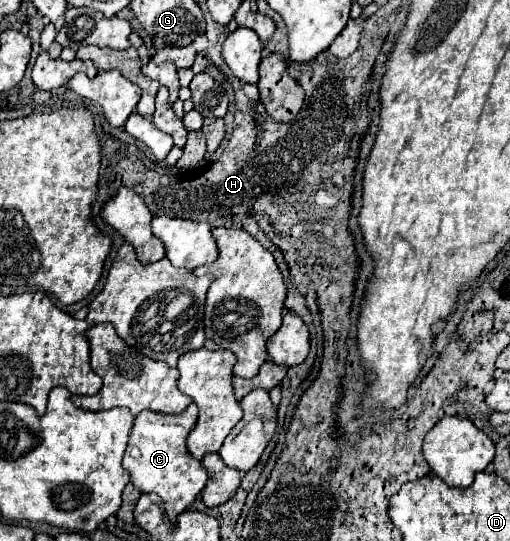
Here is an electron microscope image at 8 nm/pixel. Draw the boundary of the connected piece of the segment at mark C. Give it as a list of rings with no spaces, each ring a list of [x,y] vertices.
[[[190,404],[182,414],[140,412],[134,418],[128,448],[122,458],[122,466],[130,472],[130,482],[140,492],[156,492],[164,500],[164,510],[174,524],[177,523],[178,514],[194,502],[208,480],[208,474],[200,460],[192,458],[186,450],[186,436],[194,428],[196,418],[196,404]]]

